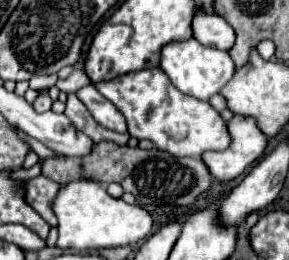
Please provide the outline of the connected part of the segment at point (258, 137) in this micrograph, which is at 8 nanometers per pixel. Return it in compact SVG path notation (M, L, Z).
M233 115L227 121L231 143L223 151L209 151L201 159L217 181L231 181L247 171L265 151L267 137L255 125L255 119Z

